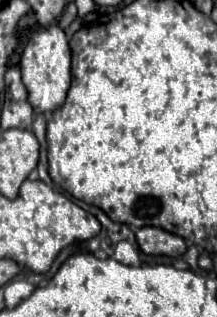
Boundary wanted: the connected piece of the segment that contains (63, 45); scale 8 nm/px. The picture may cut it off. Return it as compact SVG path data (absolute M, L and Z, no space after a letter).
M57 25L39 29L25 41L19 67L21 81L29 91L29 103L33 103L35 113L51 113L61 107L71 83L71 49L65 33Z

